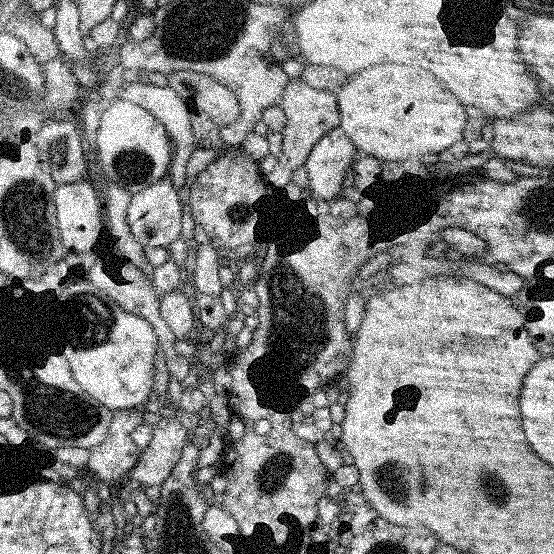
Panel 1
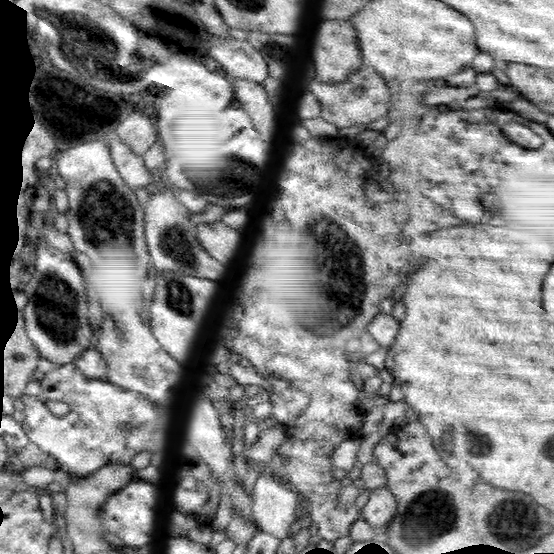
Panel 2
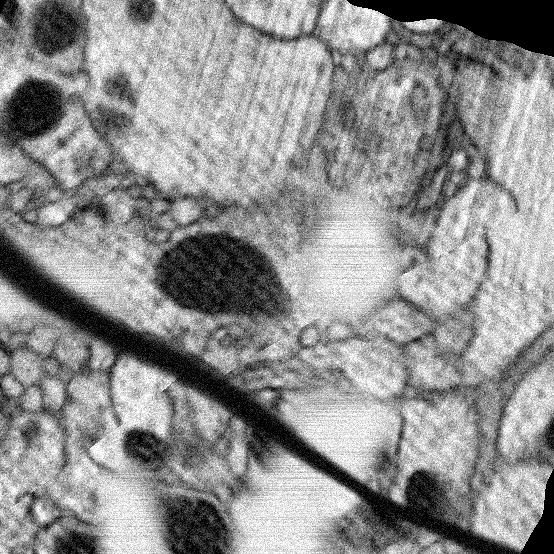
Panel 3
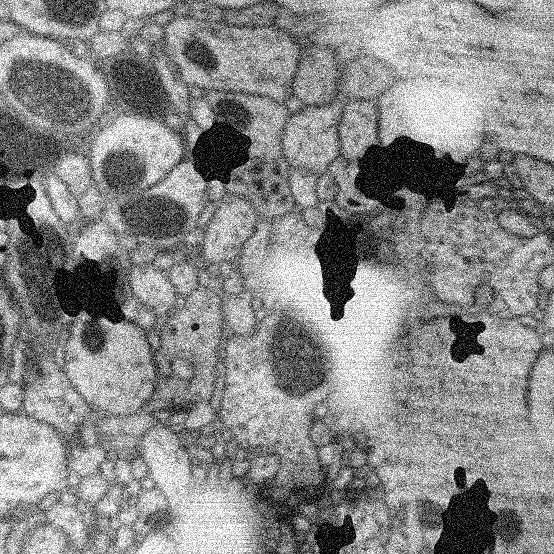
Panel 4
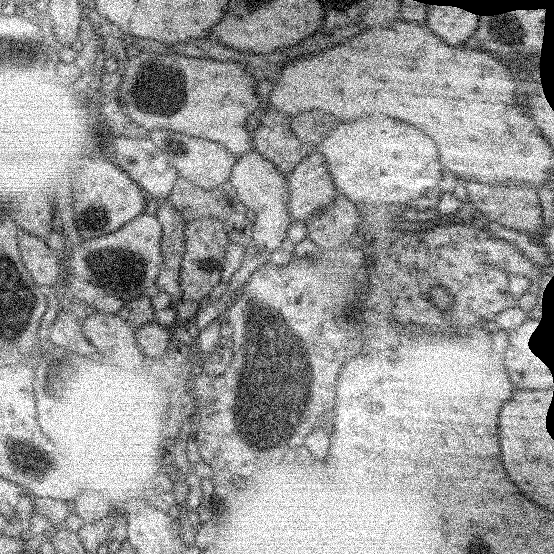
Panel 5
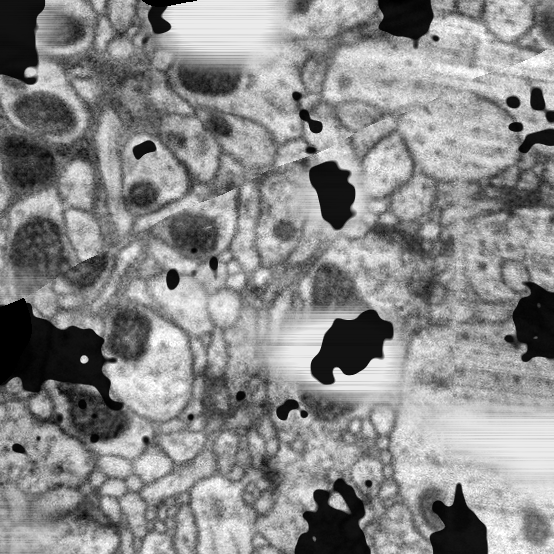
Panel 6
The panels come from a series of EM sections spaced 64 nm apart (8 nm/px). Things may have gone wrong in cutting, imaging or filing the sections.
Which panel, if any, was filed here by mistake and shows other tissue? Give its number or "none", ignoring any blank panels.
none

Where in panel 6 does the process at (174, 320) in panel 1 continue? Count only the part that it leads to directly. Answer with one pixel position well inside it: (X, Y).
(224, 307)

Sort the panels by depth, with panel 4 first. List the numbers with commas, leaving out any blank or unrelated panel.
4, 2, 3, 5, 6, 1

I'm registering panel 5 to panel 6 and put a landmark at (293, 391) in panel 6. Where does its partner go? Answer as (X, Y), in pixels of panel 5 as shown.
(226, 423)

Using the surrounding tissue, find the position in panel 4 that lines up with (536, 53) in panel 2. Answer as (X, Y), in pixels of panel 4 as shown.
(537, 143)

